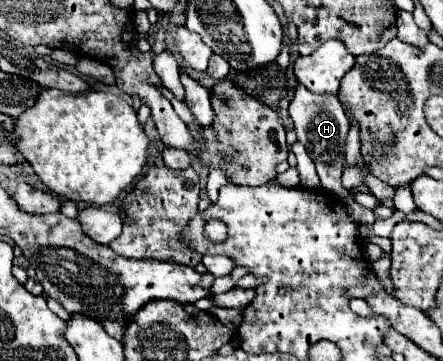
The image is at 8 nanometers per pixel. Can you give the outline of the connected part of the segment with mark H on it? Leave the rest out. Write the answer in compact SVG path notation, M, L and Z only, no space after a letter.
M297 85L295 97L289 105L289 115L293 119L299 143L307 149L307 155L313 159L317 167L317 175L321 179L321 187L329 193L335 193L337 197L347 197L349 191L341 187L341 171L345 167L345 143L347 143L347 131L349 121L343 113L343 107L335 95L315 95L307 91L307 87Z

